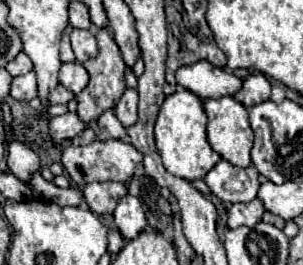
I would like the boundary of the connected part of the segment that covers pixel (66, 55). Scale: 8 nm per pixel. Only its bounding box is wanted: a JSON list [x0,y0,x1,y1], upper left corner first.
[61,25,75,63]

